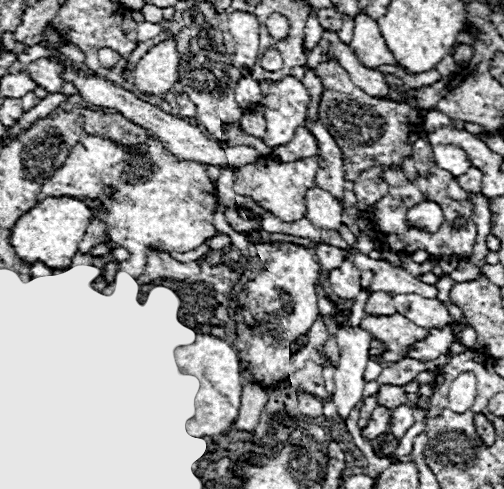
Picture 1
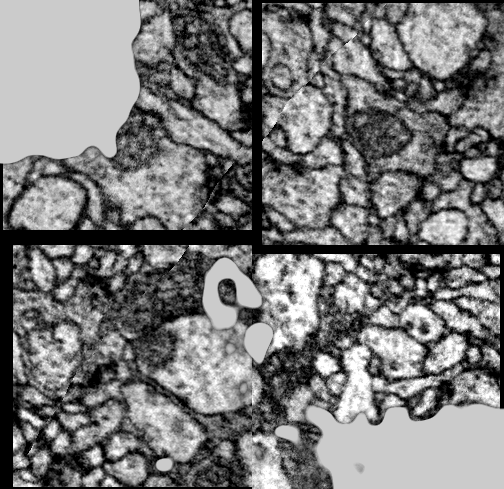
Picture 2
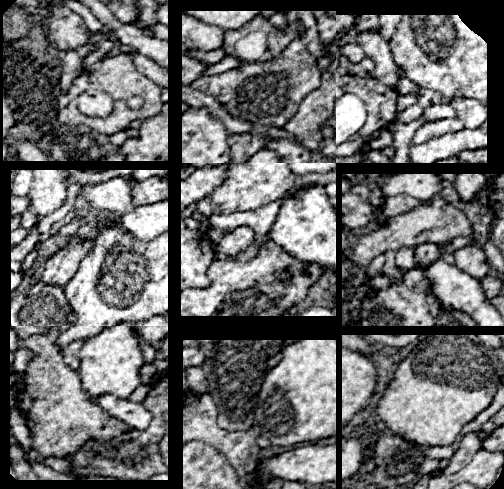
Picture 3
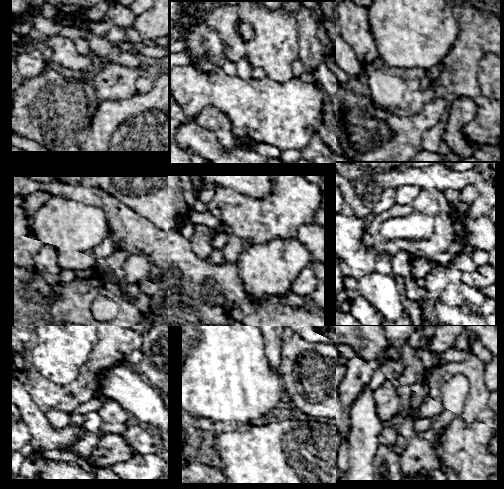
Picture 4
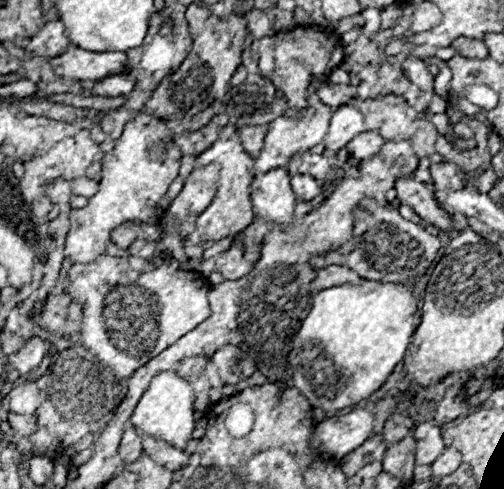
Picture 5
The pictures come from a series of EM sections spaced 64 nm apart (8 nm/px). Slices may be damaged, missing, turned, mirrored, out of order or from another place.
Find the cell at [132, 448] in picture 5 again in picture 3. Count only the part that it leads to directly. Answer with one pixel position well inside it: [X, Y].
[71, 353]

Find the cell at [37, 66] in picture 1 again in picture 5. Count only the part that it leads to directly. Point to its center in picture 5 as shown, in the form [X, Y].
[25, 360]

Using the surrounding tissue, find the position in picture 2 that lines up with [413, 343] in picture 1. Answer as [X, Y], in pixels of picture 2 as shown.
[418, 358]

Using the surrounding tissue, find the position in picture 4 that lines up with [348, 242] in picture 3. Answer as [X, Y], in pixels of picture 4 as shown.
[301, 312]

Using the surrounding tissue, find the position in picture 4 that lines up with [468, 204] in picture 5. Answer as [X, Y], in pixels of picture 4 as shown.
[364, 429]

